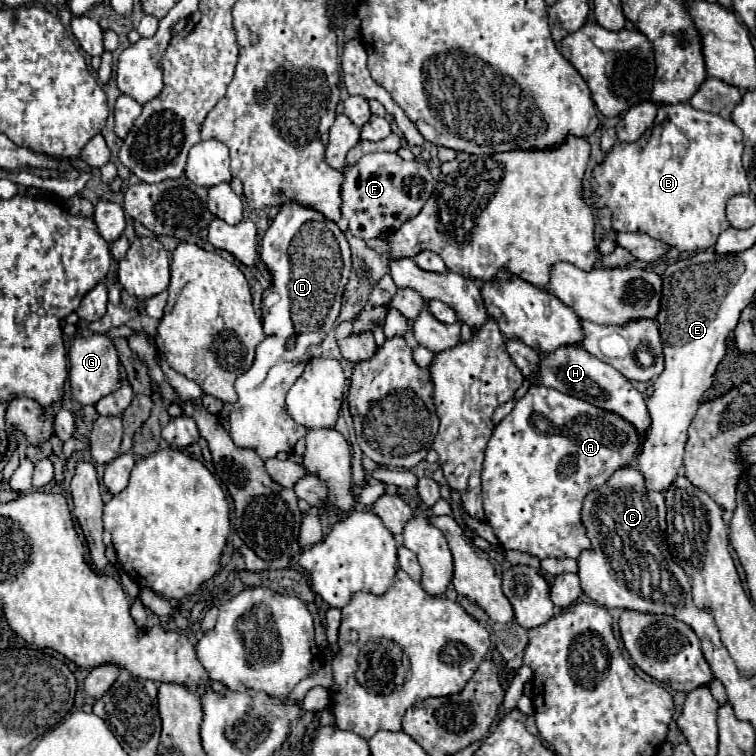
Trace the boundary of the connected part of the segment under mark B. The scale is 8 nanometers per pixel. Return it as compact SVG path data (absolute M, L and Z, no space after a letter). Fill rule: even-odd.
M689 104L659 106L657 124L633 144L615 144L603 164L593 170L593 200L599 208L609 206L617 232L643 232L663 240L681 252L701 252L715 246L717 236L729 228L725 204L735 194L749 194L747 174L741 166L743 132L733 120L699 112Z

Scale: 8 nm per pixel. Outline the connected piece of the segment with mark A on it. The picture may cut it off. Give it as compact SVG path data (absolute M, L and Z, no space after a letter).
M531 386L527 390L527 394L523 398L517 400L515 408L495 426L493 434L491 434L491 440L485 448L485 472L483 472L483 506L485 506L485 518L487 518L487 524L493 528L495 536L499 538L501 546L505 550L519 550L519 552L527 552L527 554L533 554L537 556L539 560L541 558L549 558L549 556L555 556L555 558L577 558L579 552L583 548L591 548L591 542L587 540L585 532L583 532L583 526L581 526L581 504L583 504L583 498L589 490L595 490L595 484L603 484L611 472L623 468L623 466L629 466L629 464L635 464L635 450L637 450L637 444L639 444L639 436L635 432L635 428L631 428L631 424L627 424L623 418L611 414L611 412L603 412L599 408L595 408L593 404L587 404L579 398L573 398L573 396L567 396L555 388L547 388L547 386Z

